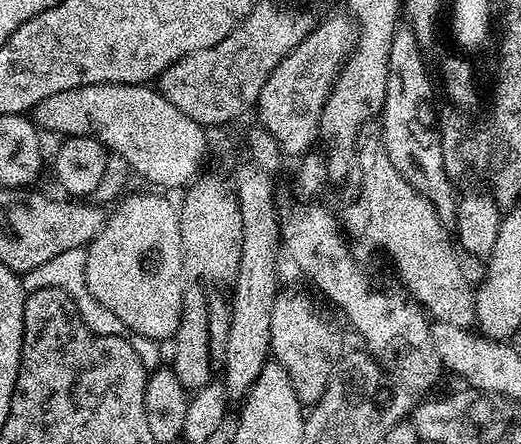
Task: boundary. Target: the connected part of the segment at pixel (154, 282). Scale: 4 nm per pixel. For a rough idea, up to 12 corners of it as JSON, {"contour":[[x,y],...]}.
{"contour":[[123,196],[85,246],[88,291],[162,343],[182,318],[178,209]]}

